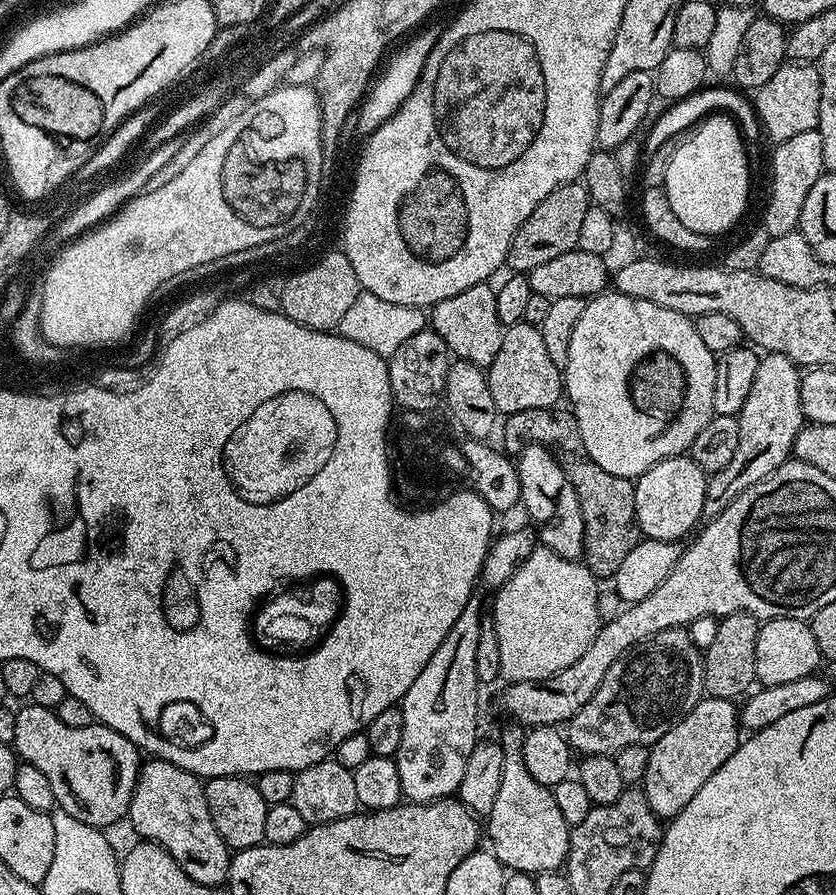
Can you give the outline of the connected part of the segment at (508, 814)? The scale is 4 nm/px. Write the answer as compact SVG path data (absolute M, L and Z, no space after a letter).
M515 722L508 725L498 735L498 743L502 750L504 765L502 766L502 783L498 786L497 801L486 818L486 834L490 836L490 848L505 869L515 872L526 872L531 876L542 871L557 871L563 867L568 856L570 825L559 811L551 789L538 782L526 770L526 762L522 762L522 746L525 729Z

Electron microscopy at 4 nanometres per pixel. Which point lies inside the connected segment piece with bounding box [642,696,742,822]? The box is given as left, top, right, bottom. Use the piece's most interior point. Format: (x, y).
(681, 762)

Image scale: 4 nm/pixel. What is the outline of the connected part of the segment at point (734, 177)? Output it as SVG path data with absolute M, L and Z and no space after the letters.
M727 114L709 115L699 121L695 131L684 139L677 143L674 158L670 158L662 187L666 198L670 198L674 214L678 214L685 226L690 226L690 230L698 234L715 238L719 232L728 232L739 222L748 204L746 140L740 125Z

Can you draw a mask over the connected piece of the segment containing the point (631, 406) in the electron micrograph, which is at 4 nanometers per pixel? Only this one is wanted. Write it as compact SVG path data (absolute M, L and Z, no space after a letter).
M615 290L605 291L603 294L591 297L582 310L582 318L578 318L578 326L574 326L574 334L570 338L570 358L562 369L564 392L569 400L570 411L578 422L578 430L582 442L586 446L586 454L607 470L609 474L621 476L635 481L650 466L662 462L671 456L683 456L691 449L694 438L698 438L702 426L710 422L714 415L714 374L716 373L717 353L706 350L702 338L698 338L695 323L689 317L682 315L678 310L666 310L666 306L658 306L654 302L646 302L638 298L630 298Z

